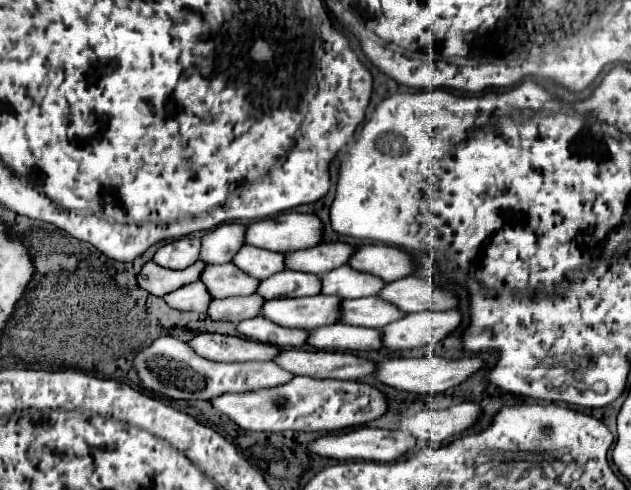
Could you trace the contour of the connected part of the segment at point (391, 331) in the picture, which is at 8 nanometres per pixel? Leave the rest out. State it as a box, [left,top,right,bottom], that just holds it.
[383,310,461,350]

